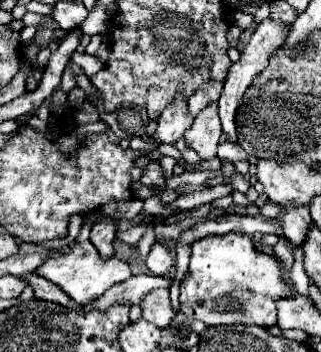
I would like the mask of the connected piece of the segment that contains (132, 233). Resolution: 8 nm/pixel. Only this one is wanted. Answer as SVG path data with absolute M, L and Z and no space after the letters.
M145 224L131 226L131 228L127 228L125 232L123 232L121 228L117 228L116 238L119 238L121 242L125 242L125 244L129 244L129 246L135 246L145 232L147 232L147 226L145 226Z

